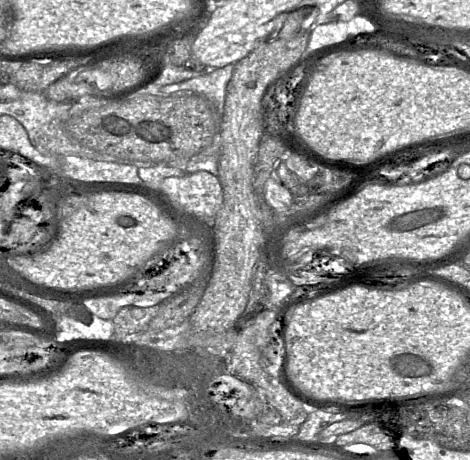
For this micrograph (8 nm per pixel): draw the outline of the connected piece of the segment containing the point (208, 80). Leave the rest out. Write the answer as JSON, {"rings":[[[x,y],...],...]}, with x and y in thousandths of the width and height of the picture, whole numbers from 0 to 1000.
{"rings":[[[498,139],[460,148],[445,159],[374,180],[381,200],[415,200],[434,209],[466,241],[479,228],[483,185],[496,163]]]}

